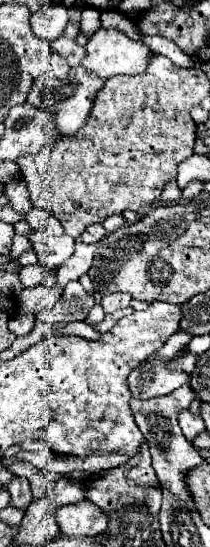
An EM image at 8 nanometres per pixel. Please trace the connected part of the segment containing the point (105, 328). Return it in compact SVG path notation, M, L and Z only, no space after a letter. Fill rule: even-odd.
M127 308L127 310L115 312L115 314L107 314L107 316L105 316L105 320L103 320L101 324L97 324L97 326L95 326L95 330L99 330L99 332L109 332L109 330L117 324L117 320L119 320L121 316L127 316L127 314L131 316L131 314L133 314L133 308Z

